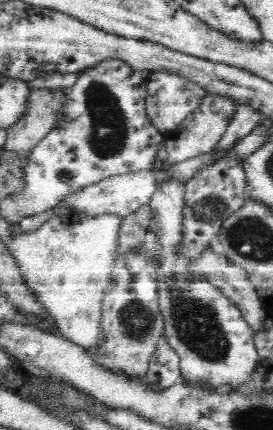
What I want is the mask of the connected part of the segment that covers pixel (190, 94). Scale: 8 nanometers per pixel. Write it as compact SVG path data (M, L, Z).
M150 72L146 78L146 114L159 132L173 132L207 94L200 85L179 75Z

